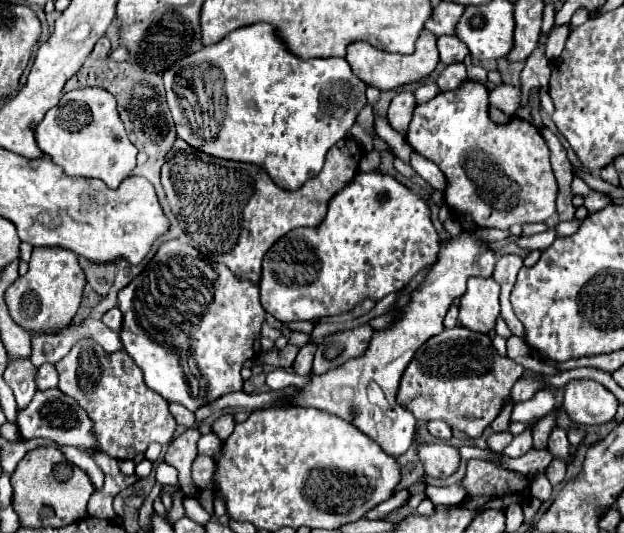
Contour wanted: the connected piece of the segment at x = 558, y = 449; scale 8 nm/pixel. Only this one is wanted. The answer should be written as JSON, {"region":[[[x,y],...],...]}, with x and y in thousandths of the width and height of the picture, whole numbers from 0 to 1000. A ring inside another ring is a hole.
{"region":[[[891,801],[885,812],[881,812],[881,824],[878,824],[878,846],[907,865],[907,869],[917,869],[917,850],[913,850],[913,831],[910,831],[910,816],[901,801]]]}

